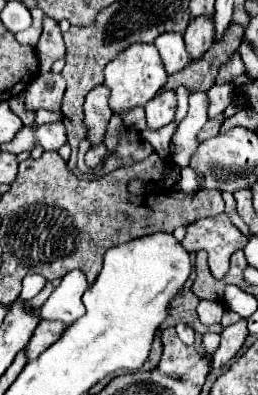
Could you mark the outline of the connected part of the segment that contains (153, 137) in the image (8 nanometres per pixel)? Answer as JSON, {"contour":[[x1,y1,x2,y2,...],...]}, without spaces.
{"contour":[[173,120,157,130,143,130,140,132,141,138,149,142,161,158,166,158,169,156,170,142,177,126,177,122]]}

